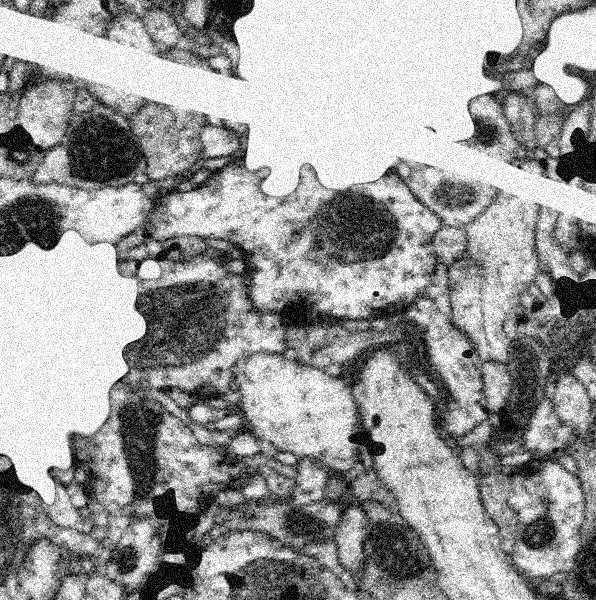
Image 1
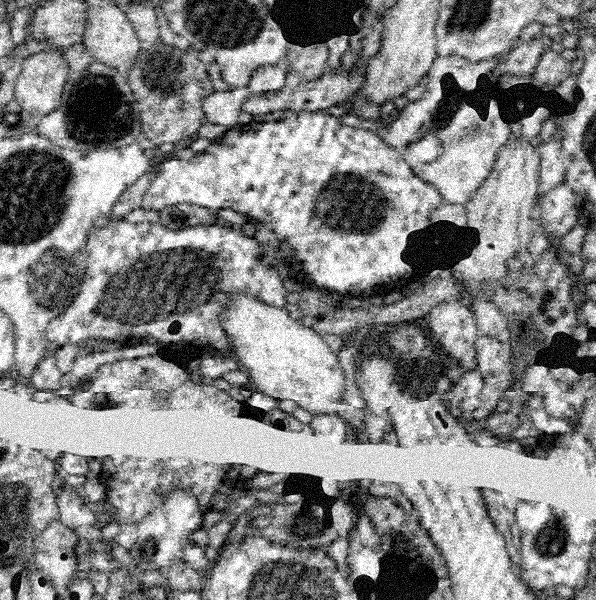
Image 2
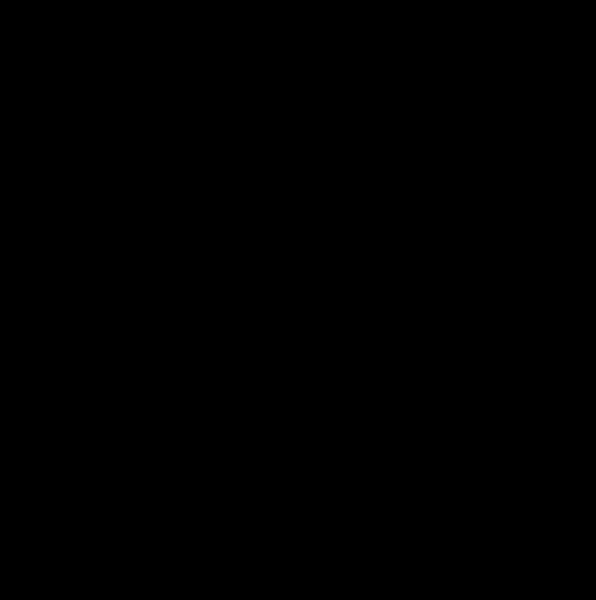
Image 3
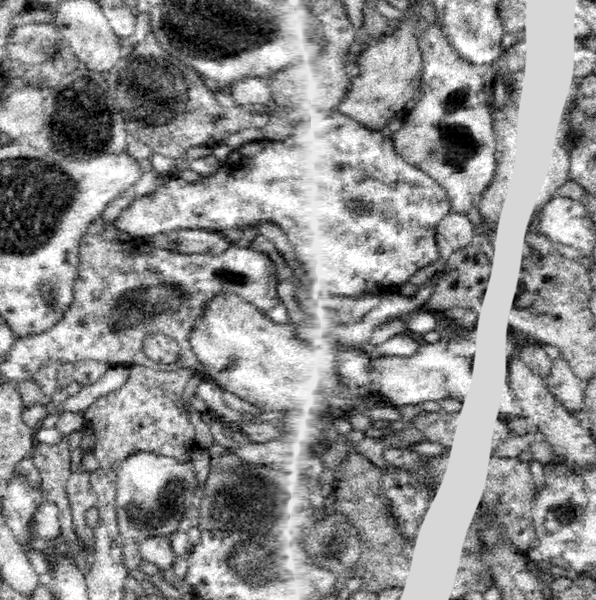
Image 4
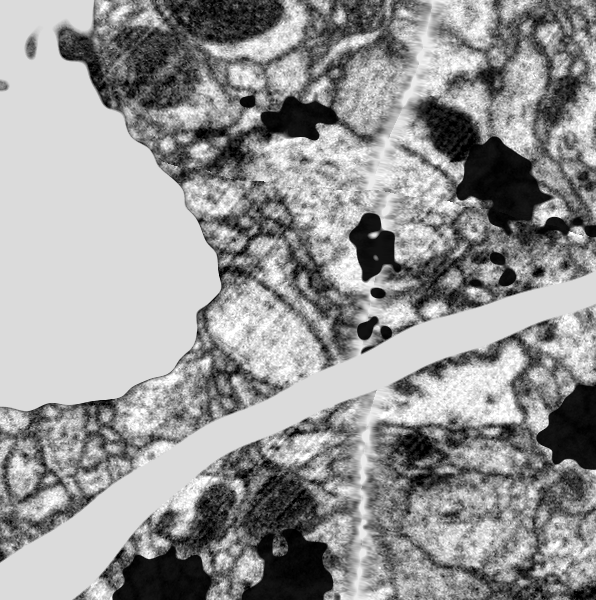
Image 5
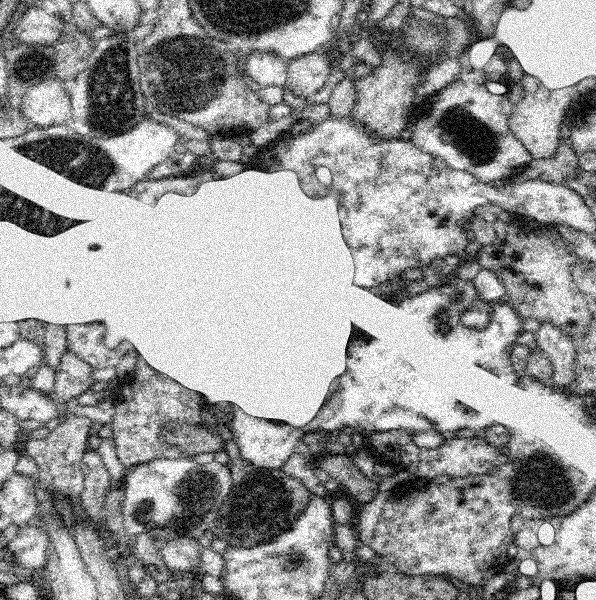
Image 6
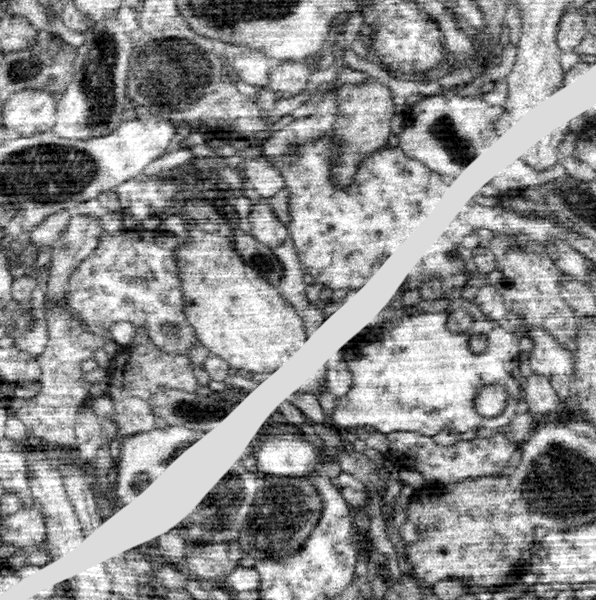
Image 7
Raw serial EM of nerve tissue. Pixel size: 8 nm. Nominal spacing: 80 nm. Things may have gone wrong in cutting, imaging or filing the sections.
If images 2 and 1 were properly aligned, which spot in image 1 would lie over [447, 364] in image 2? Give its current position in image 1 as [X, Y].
[452, 389]

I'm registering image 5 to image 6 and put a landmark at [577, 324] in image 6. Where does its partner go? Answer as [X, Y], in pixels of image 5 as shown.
[587, 356]

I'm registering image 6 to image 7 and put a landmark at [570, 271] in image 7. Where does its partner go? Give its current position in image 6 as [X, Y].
[574, 244]

